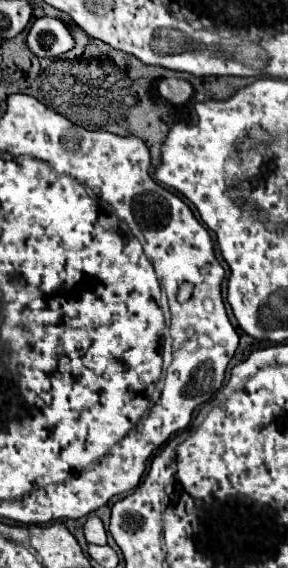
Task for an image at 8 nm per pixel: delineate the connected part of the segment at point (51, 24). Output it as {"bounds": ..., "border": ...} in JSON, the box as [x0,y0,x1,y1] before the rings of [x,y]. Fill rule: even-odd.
{"bounds":[27,18,73,58],"border":[[[37,18],[27,34],[29,50],[39,58],[55,58],[73,48],[73,36],[59,18]]]}

